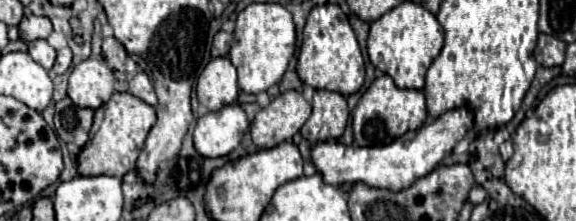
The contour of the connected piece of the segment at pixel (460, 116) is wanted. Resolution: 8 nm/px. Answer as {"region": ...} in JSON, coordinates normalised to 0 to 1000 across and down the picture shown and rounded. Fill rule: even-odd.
{"region":[[[795,484],[774,502],[771,520],[747,538],[722,593],[708,593],[694,629],[667,665],[604,665],[583,629],[549,647],[542,674],[545,747],[559,783],[563,819],[573,837],[594,828],[635,828],[642,846],[660,846],[674,864],[698,864],[712,846],[733,792],[743,792],[767,738],[774,701],[785,692],[788,656],[806,629],[806,611],[823,575],[823,511],[813,484]]]}

